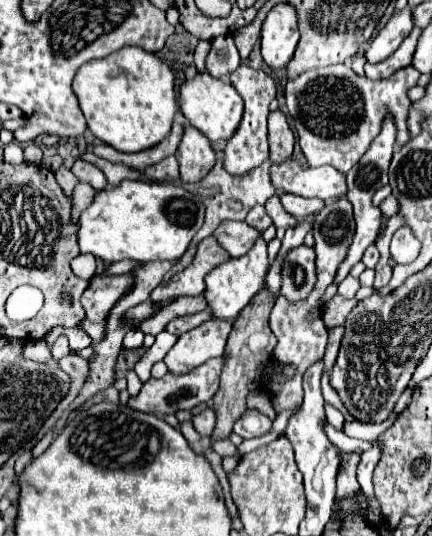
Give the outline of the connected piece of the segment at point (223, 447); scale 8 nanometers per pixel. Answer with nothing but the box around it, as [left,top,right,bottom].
[211,438,235,456]

